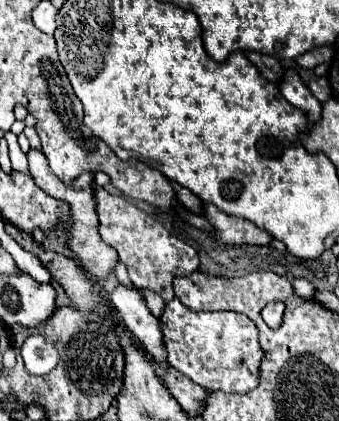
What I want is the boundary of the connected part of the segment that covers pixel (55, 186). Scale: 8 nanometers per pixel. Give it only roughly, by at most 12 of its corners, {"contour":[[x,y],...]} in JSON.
{"contour":[[29,151],[31,177],[69,205],[67,247],[93,283],[119,255],[99,237],[93,175],[61,183],[43,151]]}

